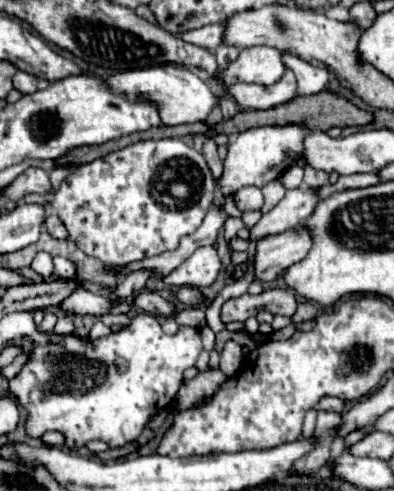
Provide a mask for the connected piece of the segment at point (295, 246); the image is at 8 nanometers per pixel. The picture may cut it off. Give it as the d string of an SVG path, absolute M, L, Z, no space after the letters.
M305 224L279 232L275 236L265 236L257 244L255 256L255 276L261 282L279 278L291 264L297 264L311 250L313 236Z

